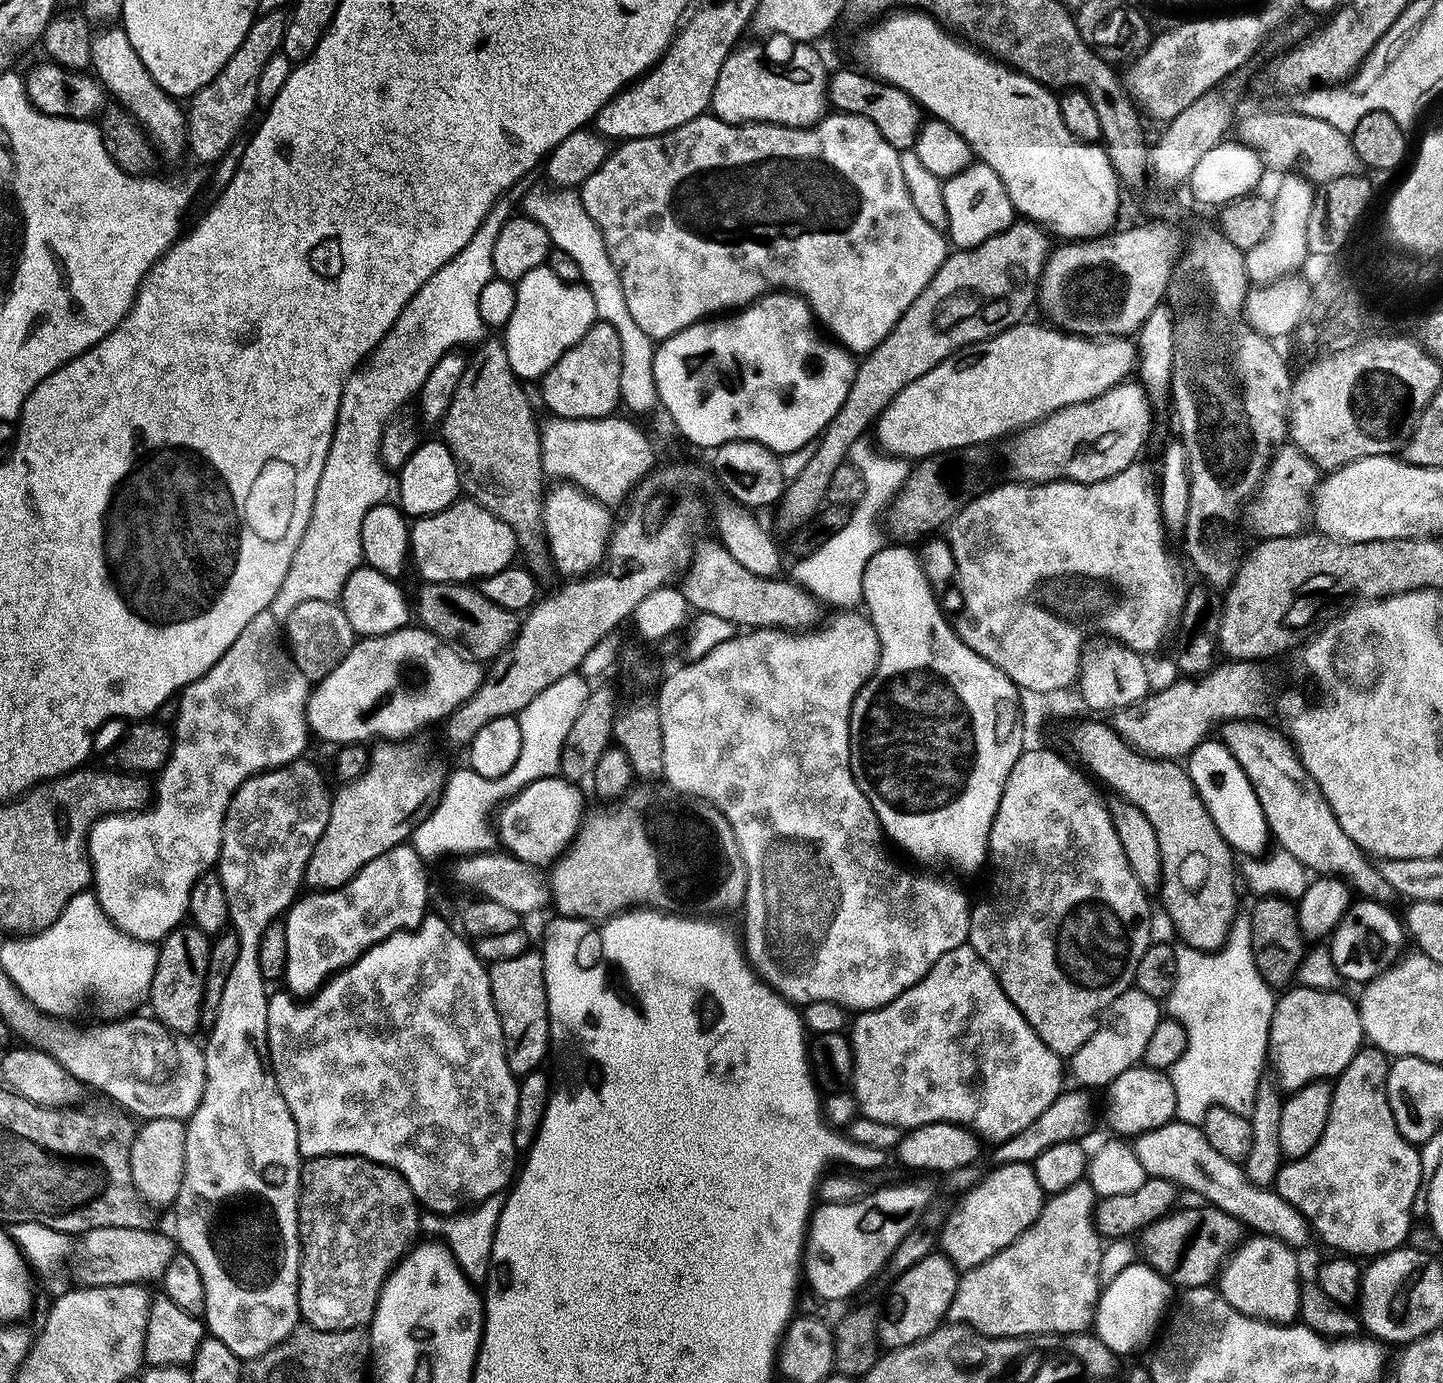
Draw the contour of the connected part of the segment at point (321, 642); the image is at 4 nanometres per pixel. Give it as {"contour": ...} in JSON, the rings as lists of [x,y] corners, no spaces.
{"contour":[[[311,600],[294,606],[294,610],[286,621],[286,644],[290,649],[292,661],[302,670],[302,674],[310,682],[322,679],[352,649],[354,633],[350,622],[346,622],[346,614],[339,603],[330,600]]]}

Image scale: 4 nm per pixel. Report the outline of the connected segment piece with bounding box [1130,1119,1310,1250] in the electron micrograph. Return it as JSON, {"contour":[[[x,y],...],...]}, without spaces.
{"contour":[[[1174,1119],[1169,1124],[1135,1137],[1131,1141],[1130,1151],[1138,1158],[1145,1177],[1169,1180],[1177,1189],[1184,1191],[1185,1188],[1201,1196],[1201,1201],[1230,1214],[1253,1233],[1272,1236],[1293,1250],[1299,1250],[1310,1237],[1310,1225],[1305,1216],[1271,1187],[1260,1188],[1250,1182],[1239,1163],[1218,1154],[1214,1146],[1206,1142],[1206,1134],[1200,1124],[1188,1124],[1185,1120]]]}

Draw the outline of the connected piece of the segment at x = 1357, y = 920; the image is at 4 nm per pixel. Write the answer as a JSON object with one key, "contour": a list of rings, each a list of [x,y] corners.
{"contour":[[[1357,899],[1349,904],[1346,914],[1333,930],[1330,937],[1333,965],[1345,981],[1357,980],[1357,985],[1363,986],[1392,967],[1405,951],[1405,925],[1388,907],[1384,902]]]}

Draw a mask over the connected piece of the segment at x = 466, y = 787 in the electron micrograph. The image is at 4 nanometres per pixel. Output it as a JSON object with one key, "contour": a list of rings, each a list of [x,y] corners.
{"contour":[[[579,674],[558,678],[554,686],[546,686],[546,690],[542,690],[542,694],[538,694],[534,702],[530,702],[530,706],[521,710],[518,719],[522,730],[522,750],[518,750],[518,762],[514,762],[514,766],[510,766],[506,774],[491,780],[482,778],[482,774],[478,774],[470,766],[456,768],[453,772],[451,769],[447,773],[439,800],[410,837],[410,843],[420,859],[431,862],[440,860],[443,856],[459,858],[493,851],[494,828],[490,817],[501,804],[511,800],[530,782],[559,773],[560,755],[570,734],[570,726],[574,726],[574,718],[578,718],[589,691],[589,681]]]}

